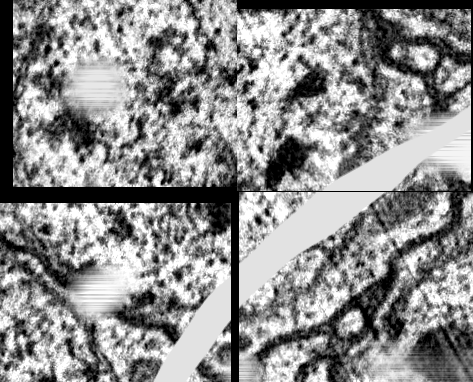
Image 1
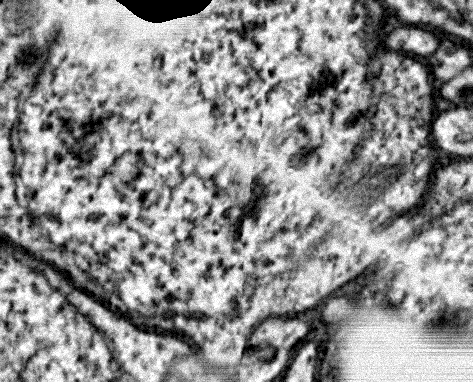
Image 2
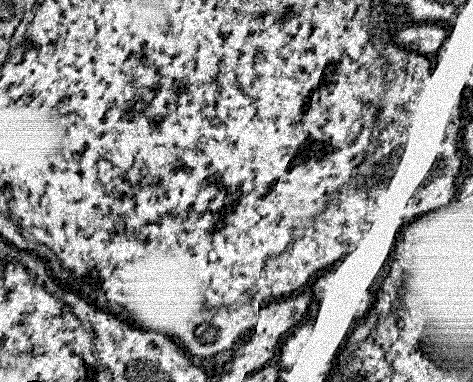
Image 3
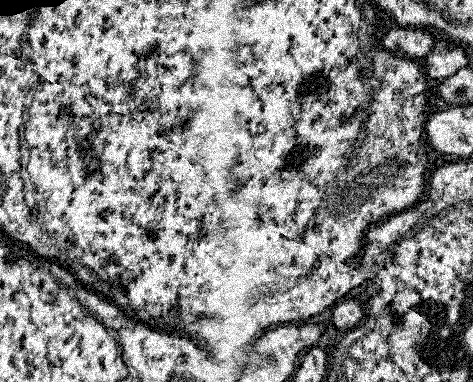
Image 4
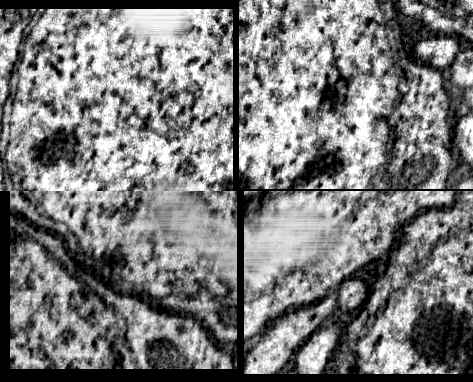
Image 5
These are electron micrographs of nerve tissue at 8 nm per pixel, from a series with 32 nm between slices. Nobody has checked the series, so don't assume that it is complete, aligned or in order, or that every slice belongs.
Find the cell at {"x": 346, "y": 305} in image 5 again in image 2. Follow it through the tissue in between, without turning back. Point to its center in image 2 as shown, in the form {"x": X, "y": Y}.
{"x": 339, "y": 309}

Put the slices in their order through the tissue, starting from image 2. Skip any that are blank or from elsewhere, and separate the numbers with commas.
2, 4, 1, 3, 5

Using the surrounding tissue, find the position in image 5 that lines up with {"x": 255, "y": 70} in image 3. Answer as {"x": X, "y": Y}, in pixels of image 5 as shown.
{"x": 274, "y": 64}

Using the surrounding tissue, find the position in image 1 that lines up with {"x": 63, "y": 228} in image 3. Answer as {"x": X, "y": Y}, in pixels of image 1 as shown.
{"x": 62, "y": 226}

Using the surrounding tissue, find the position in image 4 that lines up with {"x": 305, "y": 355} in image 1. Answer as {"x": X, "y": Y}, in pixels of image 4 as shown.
{"x": 303, "y": 341}

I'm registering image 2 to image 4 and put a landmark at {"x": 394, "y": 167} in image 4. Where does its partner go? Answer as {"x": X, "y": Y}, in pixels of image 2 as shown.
{"x": 403, "y": 166}

